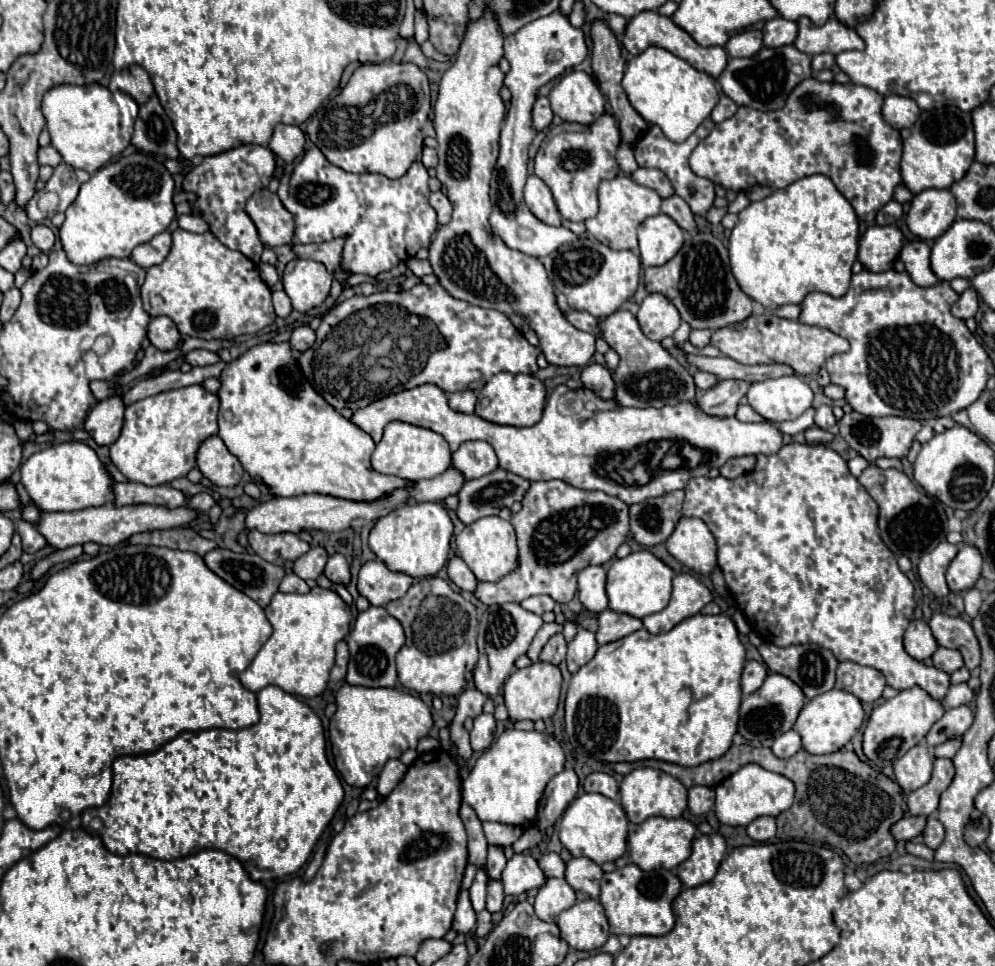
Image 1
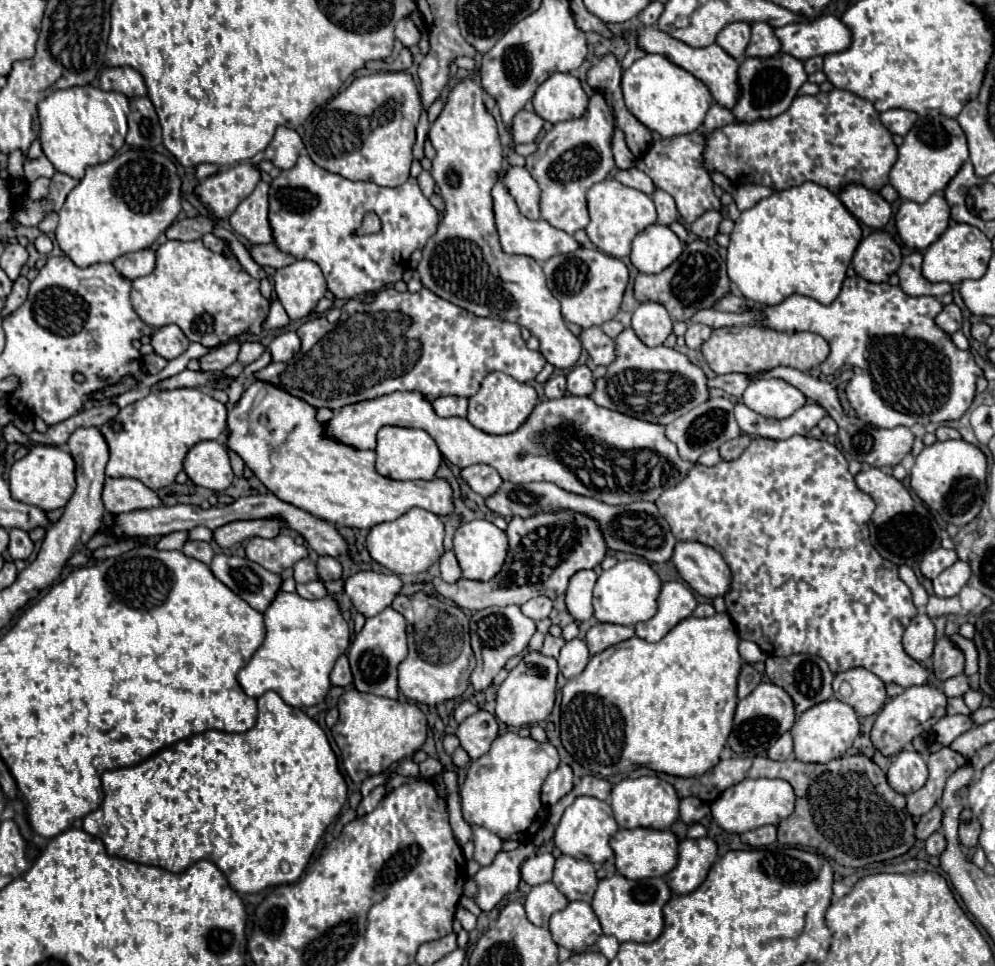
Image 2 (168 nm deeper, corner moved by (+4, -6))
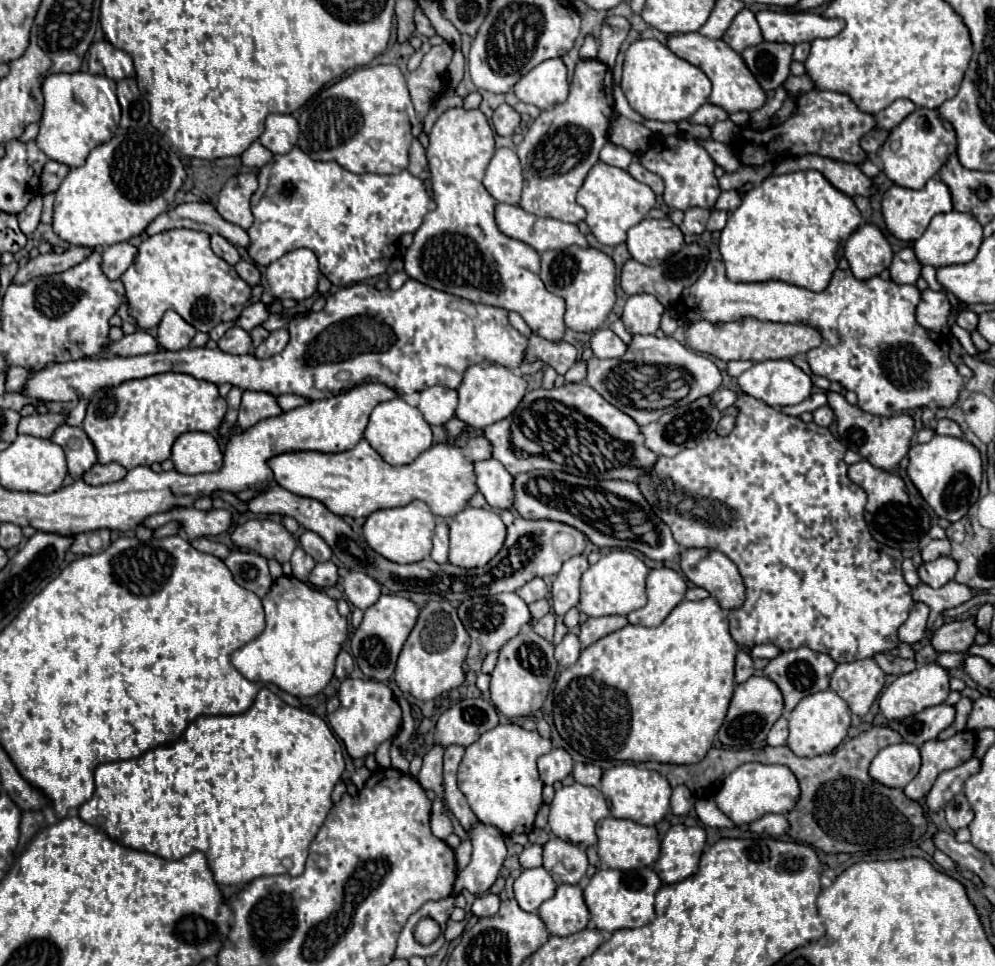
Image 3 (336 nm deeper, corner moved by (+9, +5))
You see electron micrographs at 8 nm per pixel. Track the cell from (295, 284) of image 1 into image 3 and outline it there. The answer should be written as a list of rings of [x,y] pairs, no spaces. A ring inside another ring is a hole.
[[[297,248],[267,266],[267,284],[275,298],[307,300],[319,280],[317,256],[309,248]]]

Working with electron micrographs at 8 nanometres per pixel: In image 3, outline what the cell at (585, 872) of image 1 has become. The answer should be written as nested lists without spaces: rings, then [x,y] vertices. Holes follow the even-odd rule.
[[[555,836],[543,846],[543,868],[557,884],[579,884],[587,866],[585,846],[565,842]]]

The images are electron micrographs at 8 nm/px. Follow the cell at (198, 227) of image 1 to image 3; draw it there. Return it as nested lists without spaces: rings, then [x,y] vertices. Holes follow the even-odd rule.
[[[211,234],[211,248],[213,248],[213,252],[217,256],[221,256],[229,264],[237,264],[239,258],[241,258],[237,248],[231,242],[227,242],[223,236],[219,236],[219,234]]]

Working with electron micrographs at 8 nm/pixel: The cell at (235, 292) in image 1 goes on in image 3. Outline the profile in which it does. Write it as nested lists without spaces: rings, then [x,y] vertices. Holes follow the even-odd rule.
[[[179,228],[149,236],[121,282],[127,290],[129,312],[141,328],[157,326],[167,310],[175,310],[195,330],[209,332],[219,322],[235,320],[251,304],[251,286],[211,250],[209,234],[199,230]]]

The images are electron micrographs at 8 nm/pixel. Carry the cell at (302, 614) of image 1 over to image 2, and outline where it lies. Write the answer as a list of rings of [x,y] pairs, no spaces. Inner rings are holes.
[[[280,591],[264,613],[266,639],[252,659],[238,671],[238,683],[250,697],[276,691],[290,707],[318,705],[330,689],[330,671],[350,645],[350,629],[332,595],[328,599],[304,599],[298,593]]]

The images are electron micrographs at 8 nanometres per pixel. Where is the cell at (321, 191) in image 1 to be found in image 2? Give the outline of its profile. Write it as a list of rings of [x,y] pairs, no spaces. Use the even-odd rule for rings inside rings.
[[[300,155],[292,169],[280,171],[270,183],[268,221],[280,251],[318,263],[334,297],[352,299],[402,279],[412,251],[422,249],[436,233],[438,211],[422,195],[414,177],[398,187],[380,187],[332,175],[316,167],[308,155]],[[368,211],[380,217],[382,229],[372,235],[358,235],[356,229]]]

